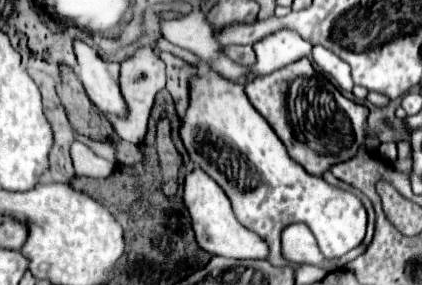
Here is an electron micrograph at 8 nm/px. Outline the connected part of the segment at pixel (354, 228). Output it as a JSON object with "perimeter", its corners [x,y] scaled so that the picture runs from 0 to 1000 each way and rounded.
{"perimeter":[[[507,246],[455,267],[450,365],[431,414],[427,484],[450,561],[488,596],[550,709],[555,758],[573,793],[607,814],[640,870],[635,912],[673,933],[664,898],[664,821],[687,786],[725,786],[773,905],[801,905],[844,870],[867,821],[867,737],[834,674],[782,653],[735,618],[678,533],[640,435],[592,365],[578,302],[517,267]]]}

